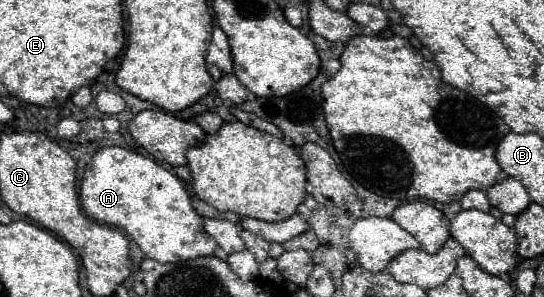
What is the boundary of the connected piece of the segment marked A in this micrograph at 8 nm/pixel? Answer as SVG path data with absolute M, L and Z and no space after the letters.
M121 146L101 148L85 168L79 200L89 218L125 230L157 262L179 262L211 256L217 242L203 230L203 218L193 210L183 182L155 160Z

